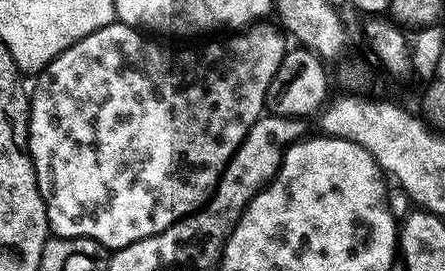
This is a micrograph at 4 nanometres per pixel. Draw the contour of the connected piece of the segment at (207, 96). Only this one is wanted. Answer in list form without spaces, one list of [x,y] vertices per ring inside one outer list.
[[[114,21],[103,29],[95,29],[95,33],[75,41],[75,45],[59,53],[59,57],[55,57],[47,64],[36,76],[37,84],[31,87],[29,155],[35,165],[39,193],[47,205],[50,232],[56,237],[93,239],[106,249],[116,249],[163,233],[180,219],[185,219],[199,210],[216,189],[223,169],[239,149],[243,137],[247,137],[251,125],[255,125],[255,121],[266,114],[267,89],[283,61],[287,44],[285,44],[286,36],[276,26],[275,28],[261,26],[265,25],[254,25],[240,33],[230,34],[228,36],[230,39],[225,39],[222,43],[209,43],[198,51],[168,51],[167,48],[152,43],[157,41],[146,37],[137,28]]]

